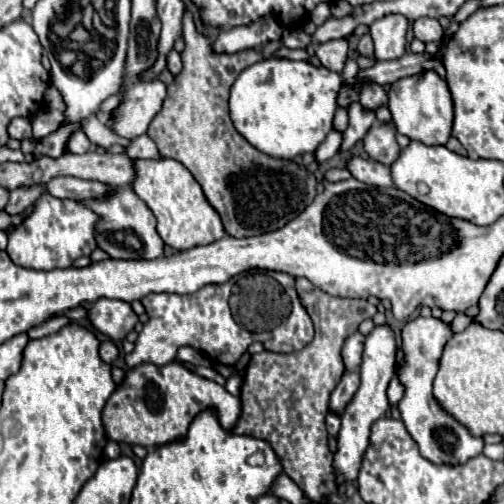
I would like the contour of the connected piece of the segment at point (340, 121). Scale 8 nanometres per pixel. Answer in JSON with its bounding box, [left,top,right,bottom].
[333,107,348,133]

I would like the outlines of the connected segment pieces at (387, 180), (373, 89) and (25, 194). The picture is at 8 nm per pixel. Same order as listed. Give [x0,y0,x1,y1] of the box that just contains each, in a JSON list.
[[349,158,393,188],[359,84,387,112],[5,184,45,214]]

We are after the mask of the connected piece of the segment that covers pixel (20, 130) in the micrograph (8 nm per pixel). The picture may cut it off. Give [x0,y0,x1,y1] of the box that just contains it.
[9,118,31,140]

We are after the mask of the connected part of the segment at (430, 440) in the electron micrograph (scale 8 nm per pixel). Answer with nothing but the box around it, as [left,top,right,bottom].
[397,318,483,464]

